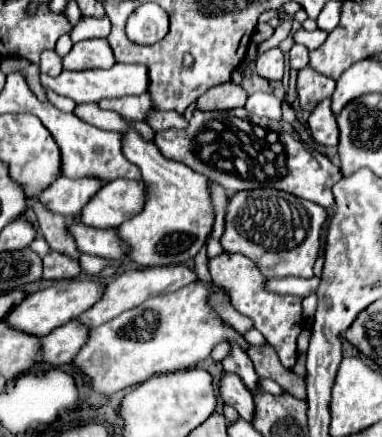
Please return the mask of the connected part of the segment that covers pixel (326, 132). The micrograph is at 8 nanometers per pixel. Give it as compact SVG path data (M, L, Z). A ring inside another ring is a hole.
M331 98L321 100L313 110L307 120L311 134L317 144L321 146L337 146L339 144L339 128L337 128L337 118L333 116L331 110Z

